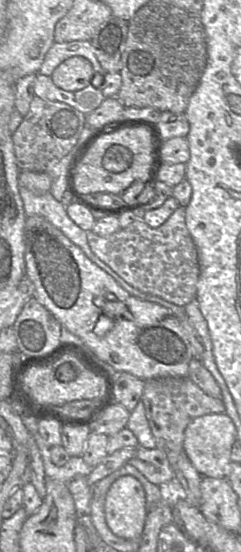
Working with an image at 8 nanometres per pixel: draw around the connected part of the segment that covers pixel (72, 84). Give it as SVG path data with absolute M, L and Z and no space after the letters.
M73 56L59 64L51 75L60 89L75 92L91 84L94 69L91 62L82 56Z

